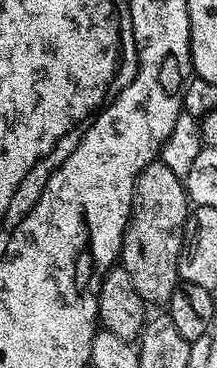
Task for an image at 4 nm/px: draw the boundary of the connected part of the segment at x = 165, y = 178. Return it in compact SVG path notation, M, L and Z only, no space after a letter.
M155 159L149 166L145 166L145 170L141 170L133 190L131 217L123 235L121 266L125 270L129 270L129 278L133 281L133 287L137 289L137 294L141 294L141 298L148 305L166 305L173 290L181 282L179 279L179 255L183 249L183 231L187 225L188 211L189 201L184 181L177 174L173 174L173 170L169 170L169 166L165 166L162 159Z

